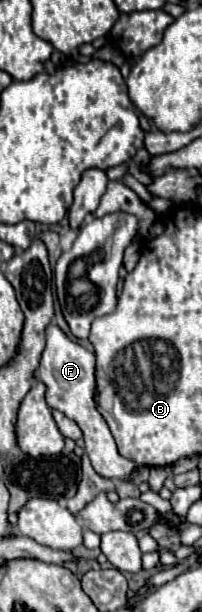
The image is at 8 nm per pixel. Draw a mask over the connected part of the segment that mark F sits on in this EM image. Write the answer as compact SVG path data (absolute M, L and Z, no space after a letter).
M50 324L46 328L46 348L40 358L40 366L36 372L36 378L46 384L46 402L50 408L64 412L68 418L72 418L80 430L84 432L86 440L86 454L94 466L94 470L110 480L122 480L132 482L138 466L130 462L128 458L122 458L116 450L114 438L106 426L106 420L96 408L94 394L96 394L96 376L94 376L94 354L82 348L80 344L72 342L56 324Z

